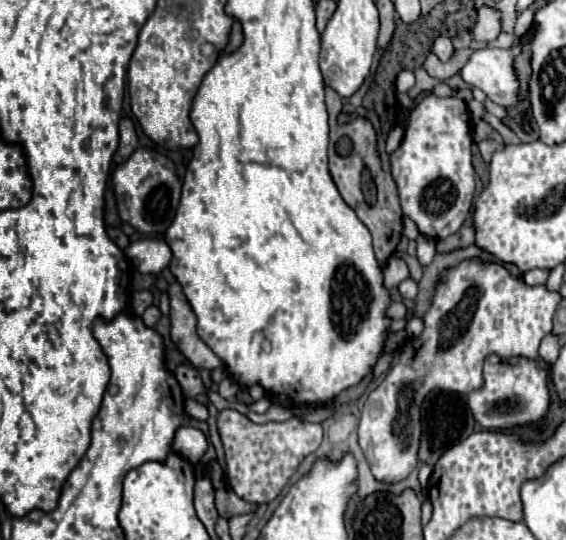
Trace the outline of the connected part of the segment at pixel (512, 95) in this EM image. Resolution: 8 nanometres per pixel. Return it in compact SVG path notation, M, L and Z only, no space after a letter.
M515 44L507 50L501 48L481 48L461 70L467 84L483 90L489 100L503 108L519 104L521 82L515 72L515 60L523 54L523 46Z

